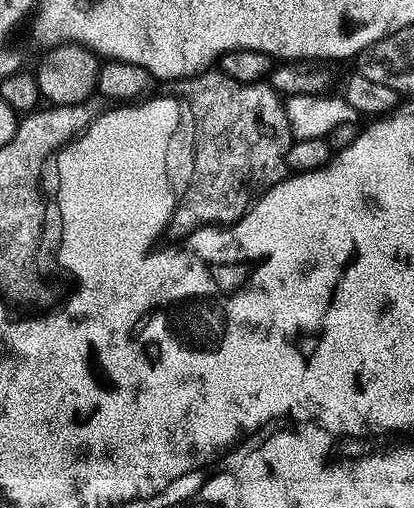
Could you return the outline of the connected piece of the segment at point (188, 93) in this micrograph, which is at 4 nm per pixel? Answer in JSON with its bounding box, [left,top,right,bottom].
[170,71,294,239]

